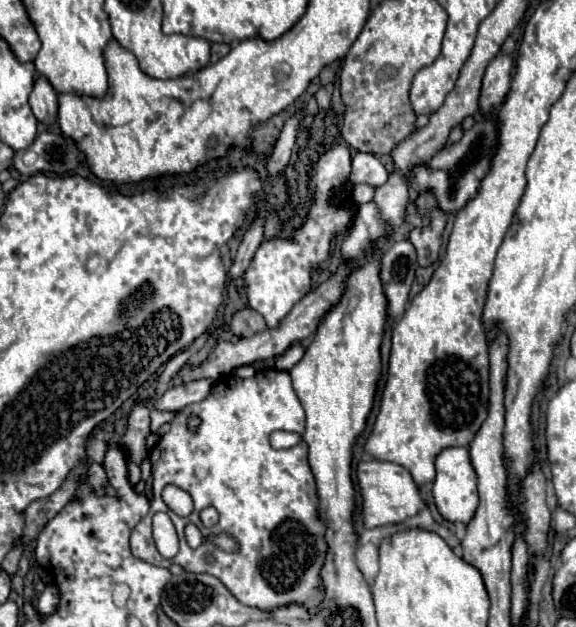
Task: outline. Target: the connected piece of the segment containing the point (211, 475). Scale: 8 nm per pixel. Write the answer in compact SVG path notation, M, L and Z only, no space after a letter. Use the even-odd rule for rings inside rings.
M264 370L246 380L232 374L220 378L206 400L180 410L170 422L170 430L150 452L154 500L150 512L132 530L130 544L134 556L164 568L180 564L186 572L208 572L246 606L272 610L282 604L298 602L314 608L322 600L318 572L326 556L326 544L322 540L324 524L318 520L316 508L316 482L308 466L308 444L300 440L292 448L274 450L268 440L274 430L304 434L304 428L306 414L288 372ZM192 414L200 418L196 430L190 430L188 426ZM166 484L180 486L192 496L194 512L188 520L166 508L162 500ZM206 506L214 506L220 514L218 524L208 530L208 536L228 534L236 538L238 552L224 552L210 540L196 550L186 544L186 522L194 522L204 534L204 524L200 524L198 514ZM156 512L166 512L172 518L180 538L180 552L170 560L156 552L152 540L152 516ZM206 550L214 554L214 566L206 566Z

